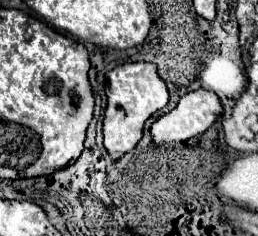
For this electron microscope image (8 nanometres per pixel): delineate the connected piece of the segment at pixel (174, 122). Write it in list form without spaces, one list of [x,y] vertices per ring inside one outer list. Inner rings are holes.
[[[194,90],[184,94],[176,108],[162,114],[150,128],[152,142],[184,142],[204,130],[208,130],[214,120],[222,114],[222,104],[214,92]]]

